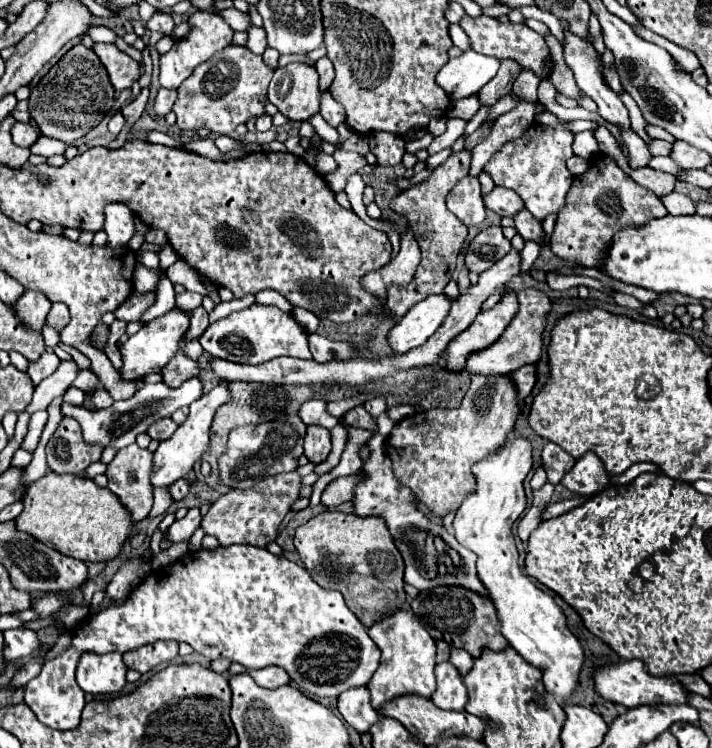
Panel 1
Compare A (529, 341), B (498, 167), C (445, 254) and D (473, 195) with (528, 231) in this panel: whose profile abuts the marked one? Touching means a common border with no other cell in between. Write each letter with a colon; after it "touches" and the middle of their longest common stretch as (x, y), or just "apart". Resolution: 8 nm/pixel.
A: apart
B: touches (532, 214)
C: apart
D: apart

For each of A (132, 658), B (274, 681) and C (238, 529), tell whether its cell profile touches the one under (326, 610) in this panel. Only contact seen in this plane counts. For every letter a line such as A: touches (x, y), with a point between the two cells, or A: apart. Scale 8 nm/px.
A: touches (150, 643)
B: touches (276, 666)
C: touches (243, 544)

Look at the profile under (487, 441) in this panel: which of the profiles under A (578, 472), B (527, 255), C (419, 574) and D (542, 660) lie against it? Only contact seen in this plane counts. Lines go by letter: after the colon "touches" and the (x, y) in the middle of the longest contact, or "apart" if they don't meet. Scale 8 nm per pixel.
A: apart
B: apart
C: touches (405, 486)
D: touches (474, 474)

